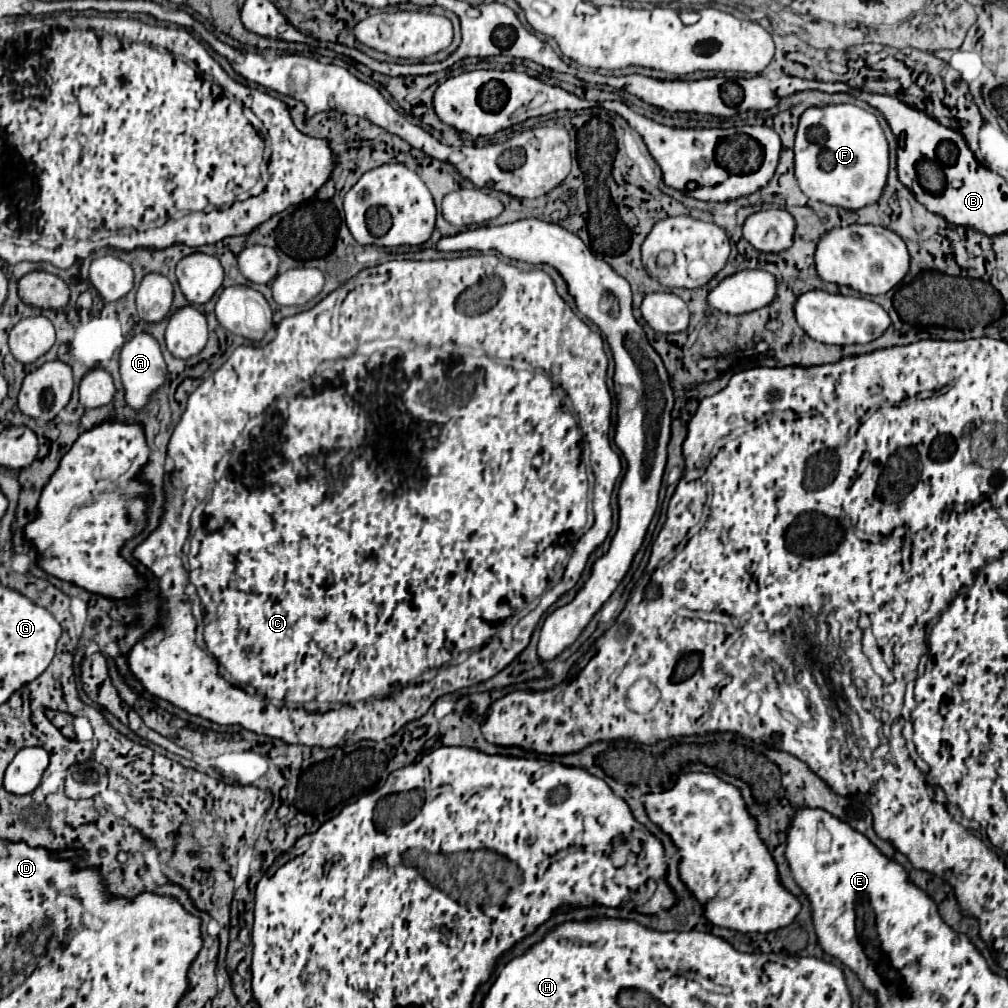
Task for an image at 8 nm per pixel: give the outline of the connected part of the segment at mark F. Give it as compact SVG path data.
M848 103L808 107L796 131L794 169L800 189L812 201L846 209L876 203L888 175L888 141L876 115Z

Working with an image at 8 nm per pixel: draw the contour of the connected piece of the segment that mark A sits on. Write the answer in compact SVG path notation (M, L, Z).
M140 331L130 341L126 341L126 345L120 351L120 375L126 389L126 403L134 409L144 407L150 393L156 391L166 381L166 363L158 341L150 333Z

